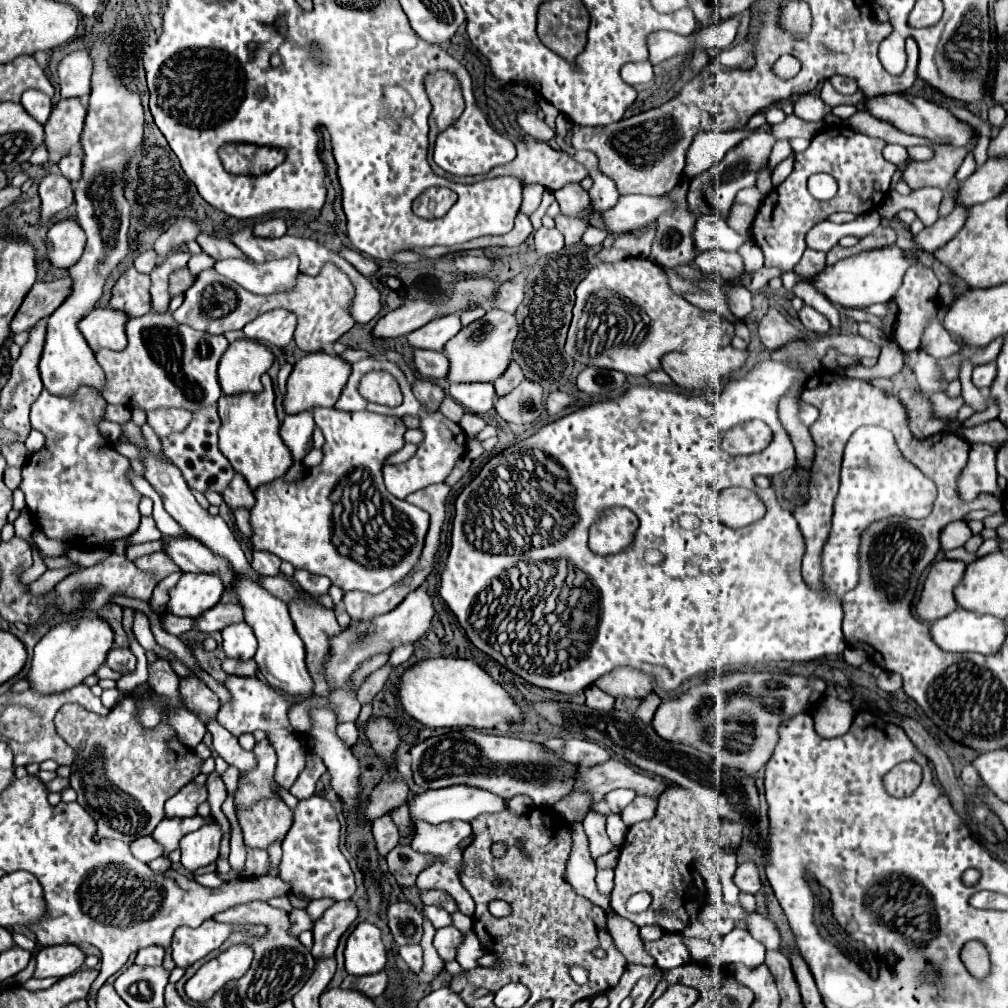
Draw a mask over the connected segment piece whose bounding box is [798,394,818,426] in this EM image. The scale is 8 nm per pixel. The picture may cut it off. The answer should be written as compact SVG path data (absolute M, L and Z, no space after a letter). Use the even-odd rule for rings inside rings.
M798 394L798 400L800 400L800 420L806 424L806 426L812 426L818 418L818 410L812 406L812 404L806 404L800 394Z

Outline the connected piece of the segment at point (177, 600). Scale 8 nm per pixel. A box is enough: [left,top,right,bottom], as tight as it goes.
[168,574,224,618]

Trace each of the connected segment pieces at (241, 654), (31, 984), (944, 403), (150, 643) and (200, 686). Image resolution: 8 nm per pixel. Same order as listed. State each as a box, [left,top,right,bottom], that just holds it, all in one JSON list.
[[222,622,256,660],[20,978,56,992],[930,392,964,416],[133,609,179,662],[180,678,220,722]]

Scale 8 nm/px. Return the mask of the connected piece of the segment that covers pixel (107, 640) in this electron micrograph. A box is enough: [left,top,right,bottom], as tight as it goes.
[26,618,114,696]

